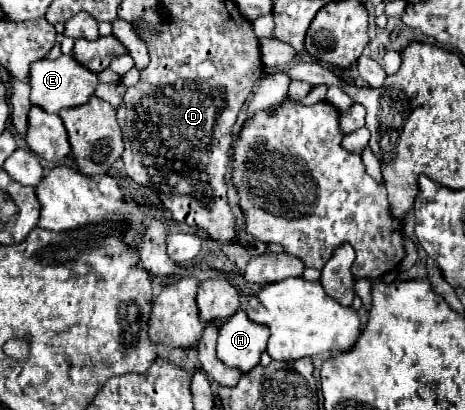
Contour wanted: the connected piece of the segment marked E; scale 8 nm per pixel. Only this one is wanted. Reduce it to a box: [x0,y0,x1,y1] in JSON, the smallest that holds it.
[30,54,100,114]

